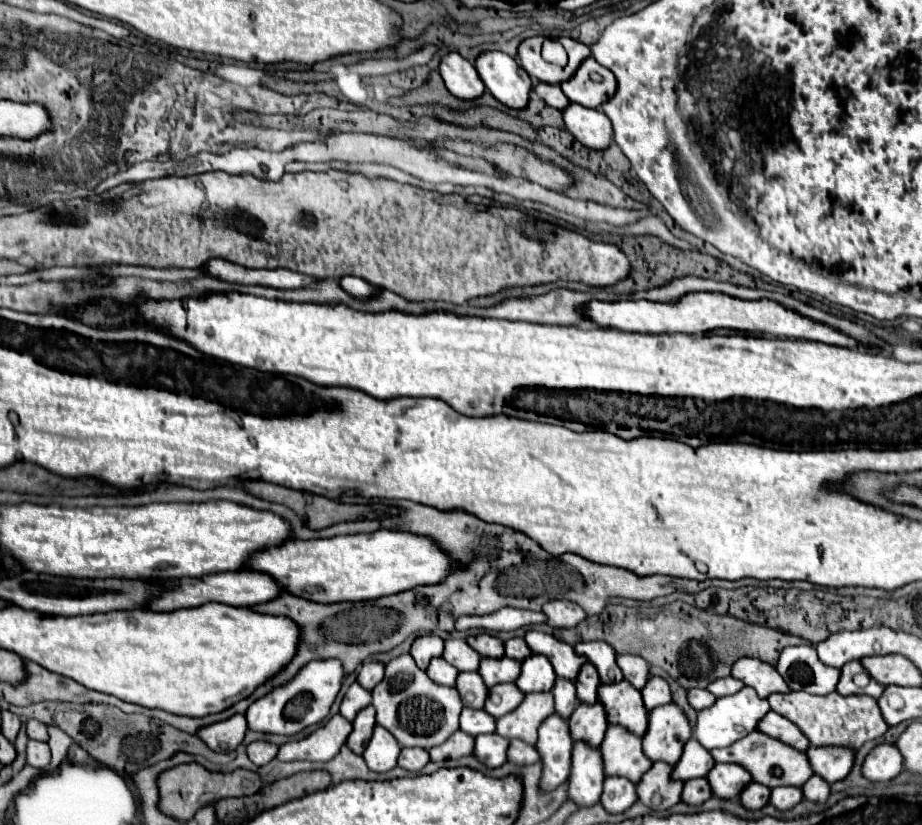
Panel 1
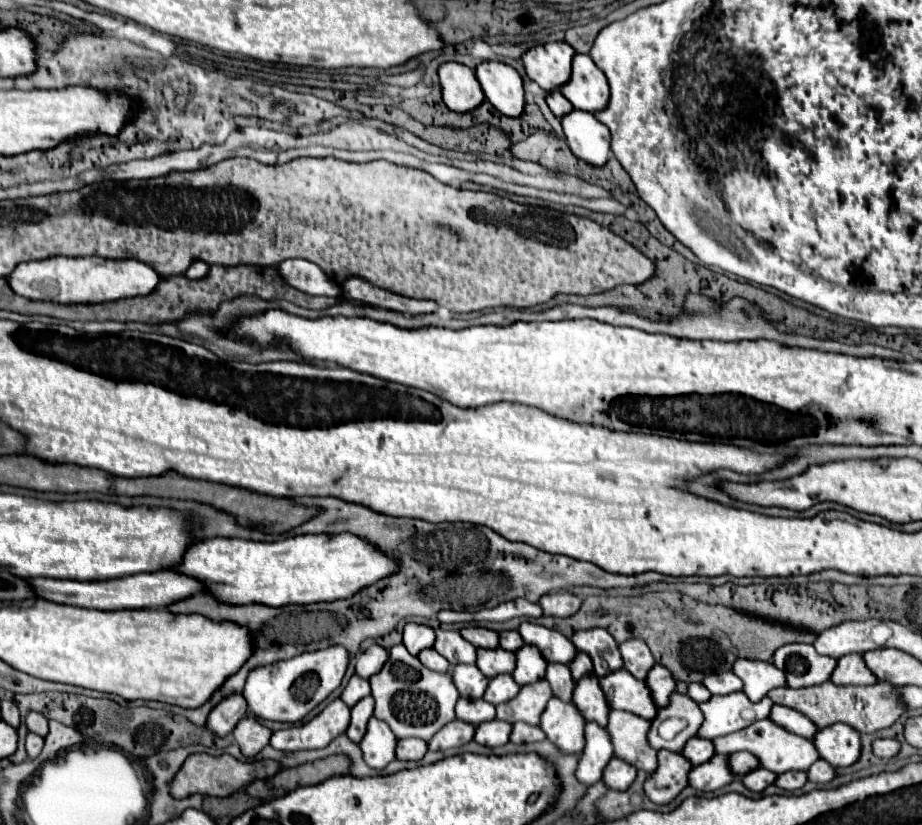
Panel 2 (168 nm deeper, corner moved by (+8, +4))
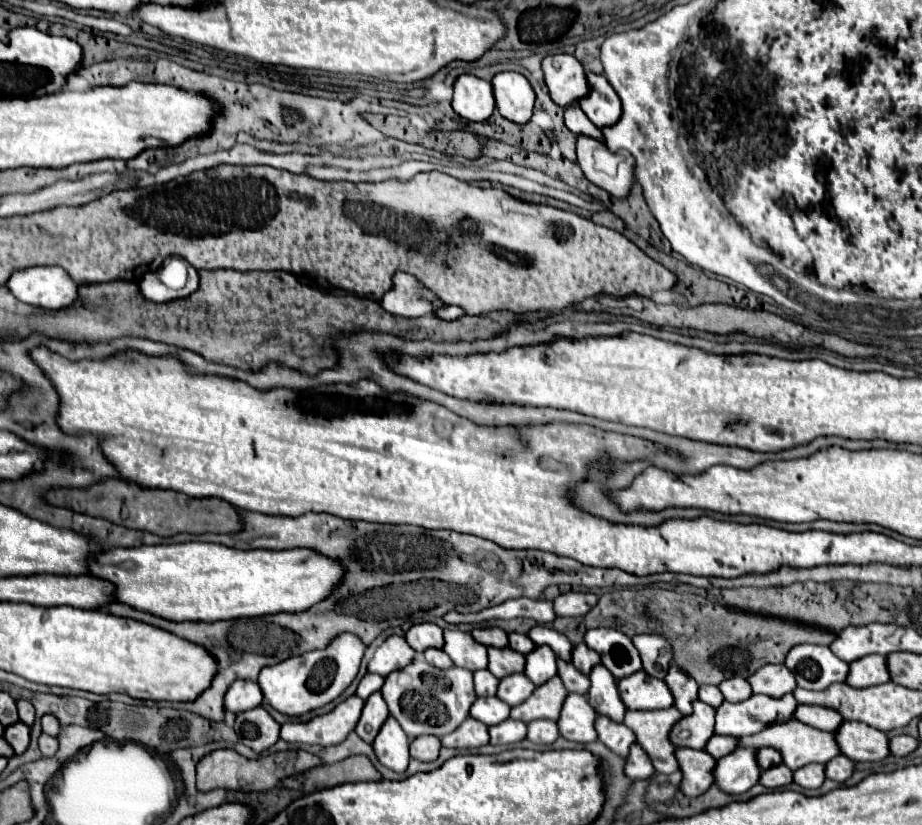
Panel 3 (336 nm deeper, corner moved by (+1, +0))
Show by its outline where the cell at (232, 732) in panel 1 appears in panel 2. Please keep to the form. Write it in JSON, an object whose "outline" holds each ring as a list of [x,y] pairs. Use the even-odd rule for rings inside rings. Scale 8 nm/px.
{"outline":[[[242,695],[238,697],[226,697],[226,701],[218,703],[212,713],[208,715],[208,721],[206,721],[206,727],[218,737],[226,737],[234,731],[234,725],[246,717],[248,713],[248,705],[244,701]]]}

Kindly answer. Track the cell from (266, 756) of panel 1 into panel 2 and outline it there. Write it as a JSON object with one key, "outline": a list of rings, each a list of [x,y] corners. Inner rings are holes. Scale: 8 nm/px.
{"outline":[[[246,717],[236,725],[232,735],[240,745],[240,751],[244,757],[256,757],[268,745],[272,731],[260,725],[256,719]]]}

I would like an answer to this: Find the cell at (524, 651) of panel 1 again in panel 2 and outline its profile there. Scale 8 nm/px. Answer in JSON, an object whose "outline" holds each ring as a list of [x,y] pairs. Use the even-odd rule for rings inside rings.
{"outline":[[[502,631],[500,633],[500,647],[502,649],[516,653],[522,645],[524,645],[524,641],[522,641],[522,637],[520,637],[518,631]]]}

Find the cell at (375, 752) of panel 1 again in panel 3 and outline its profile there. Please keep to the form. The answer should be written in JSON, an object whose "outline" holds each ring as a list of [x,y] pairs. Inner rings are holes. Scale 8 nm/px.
{"outline":[[[387,717],[379,735],[373,741],[373,749],[385,767],[399,771],[399,773],[403,773],[407,769],[409,739],[395,717]]]}

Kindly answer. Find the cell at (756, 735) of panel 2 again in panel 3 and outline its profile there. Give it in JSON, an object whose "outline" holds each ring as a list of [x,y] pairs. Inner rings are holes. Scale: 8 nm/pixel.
{"outline":[[[791,719],[789,723],[781,723],[781,725],[769,725],[767,729],[763,729],[757,735],[743,737],[743,739],[739,739],[739,747],[775,747],[781,751],[783,763],[789,765],[789,769],[793,769],[793,771],[801,769],[809,763],[827,763],[841,753],[837,747],[837,741],[835,741],[835,733],[815,729],[797,719]]]}

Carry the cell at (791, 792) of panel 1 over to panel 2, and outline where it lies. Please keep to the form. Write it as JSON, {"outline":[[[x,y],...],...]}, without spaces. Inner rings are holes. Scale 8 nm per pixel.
{"outline":[[[790,771],[790,773],[782,773],[776,777],[776,787],[784,789],[784,791],[796,791],[796,789],[802,789],[806,781],[808,781],[806,773]]]}

